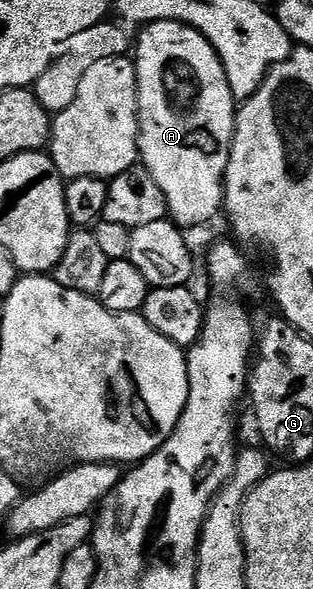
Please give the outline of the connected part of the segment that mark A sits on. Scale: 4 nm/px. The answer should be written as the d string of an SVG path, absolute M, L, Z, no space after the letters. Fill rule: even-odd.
M151 22L139 34L142 35L139 38L137 35L136 49L133 51L132 57L136 68L136 76L138 77L138 152L140 162L152 176L152 180L156 180L156 184L160 184L160 192L164 192L166 197L166 208L169 217L182 228L202 226L205 222L212 221L217 214L219 217L224 206L224 183L230 145L234 139L236 99L232 88L228 84L228 76L224 72L224 64L220 60L220 56L212 48L210 41L199 30L193 30L191 26L185 26L182 22Z

